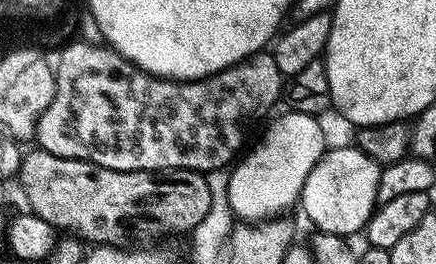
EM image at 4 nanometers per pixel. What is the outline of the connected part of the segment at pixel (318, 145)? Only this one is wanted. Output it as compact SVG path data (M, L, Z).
M292 109L286 112L262 133L261 140L253 148L250 146L228 172L230 207L238 220L263 221L284 212L281 210L292 203L294 206L300 200L307 173L315 169L327 150L317 116Z

